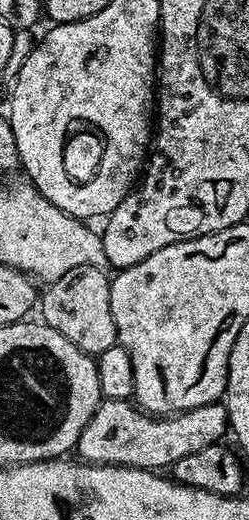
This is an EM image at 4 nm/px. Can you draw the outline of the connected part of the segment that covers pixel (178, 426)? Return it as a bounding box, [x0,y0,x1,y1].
[77,399,228,472]

